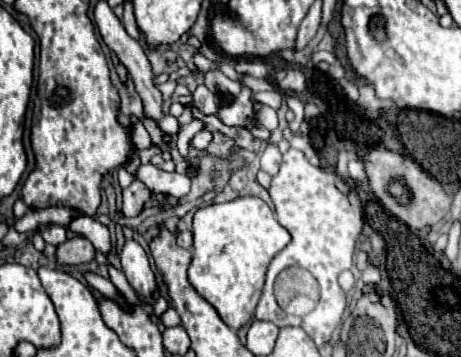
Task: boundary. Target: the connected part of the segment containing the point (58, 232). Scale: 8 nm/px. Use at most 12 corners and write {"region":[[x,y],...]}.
{"region":[[50,224],[42,238],[46,244],[62,244],[66,240],[64,226]]}

